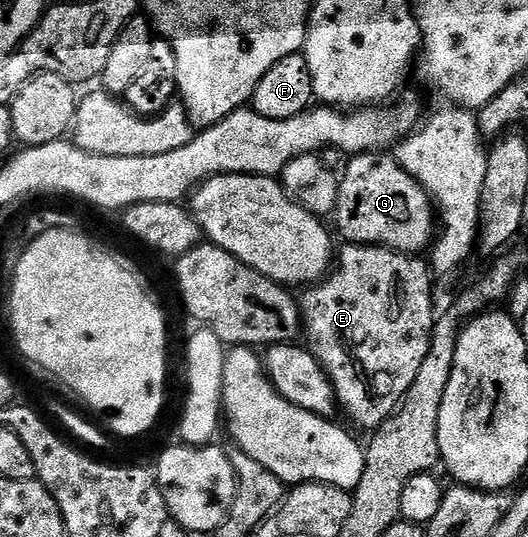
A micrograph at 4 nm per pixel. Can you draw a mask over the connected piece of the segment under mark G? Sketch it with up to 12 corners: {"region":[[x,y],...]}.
{"region":[[355,153],[337,206],[340,240],[424,254],[429,192],[396,156]]}

